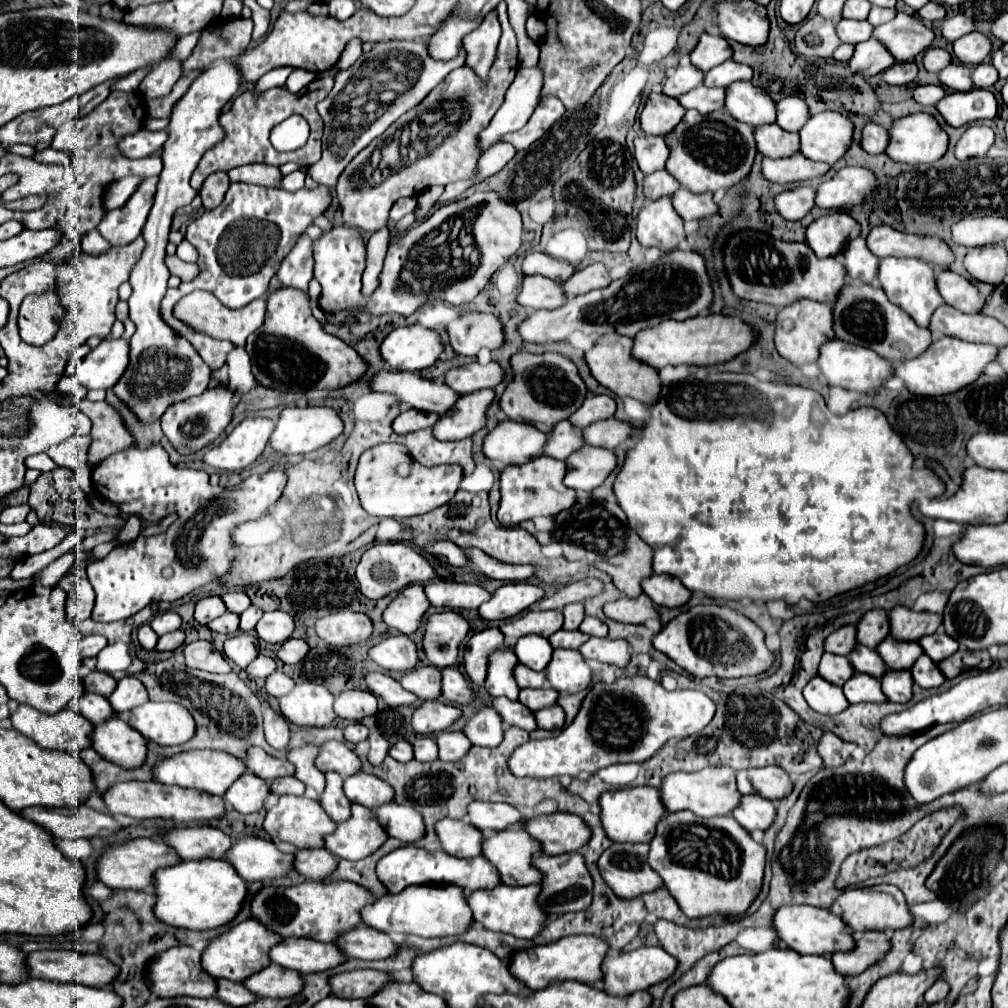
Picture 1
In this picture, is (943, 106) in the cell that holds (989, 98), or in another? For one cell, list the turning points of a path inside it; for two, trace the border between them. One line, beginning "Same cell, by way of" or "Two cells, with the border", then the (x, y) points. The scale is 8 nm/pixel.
Same cell, by way of (969, 99)

